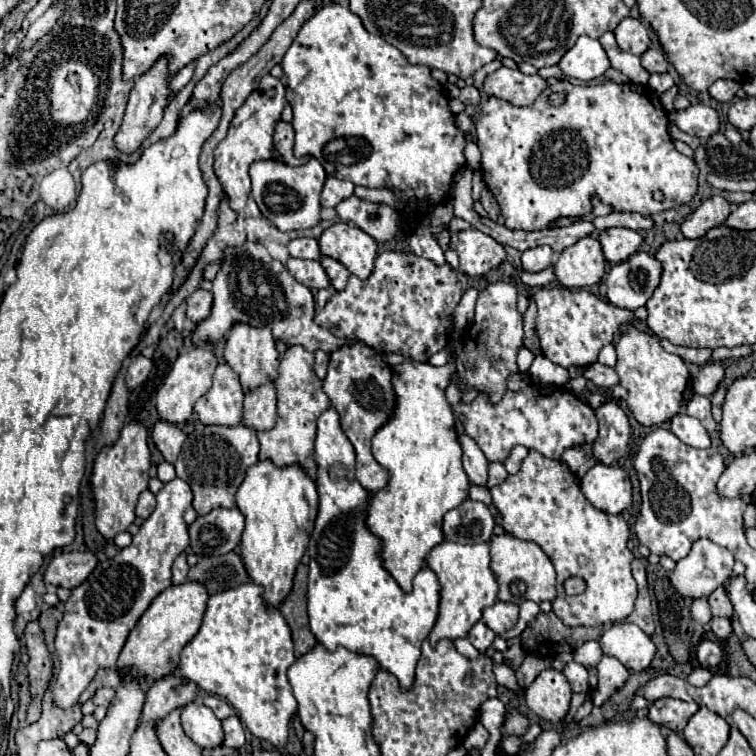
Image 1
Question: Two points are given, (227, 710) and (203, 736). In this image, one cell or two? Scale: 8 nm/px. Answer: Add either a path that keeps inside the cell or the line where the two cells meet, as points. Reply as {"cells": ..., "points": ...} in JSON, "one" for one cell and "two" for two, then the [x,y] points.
{"cells":"two","points":[[200,702],[209,707],[209,709],[211,709],[211,711],[213,711],[213,713],[215,713],[215,715],[220,720],[222,720]]}

